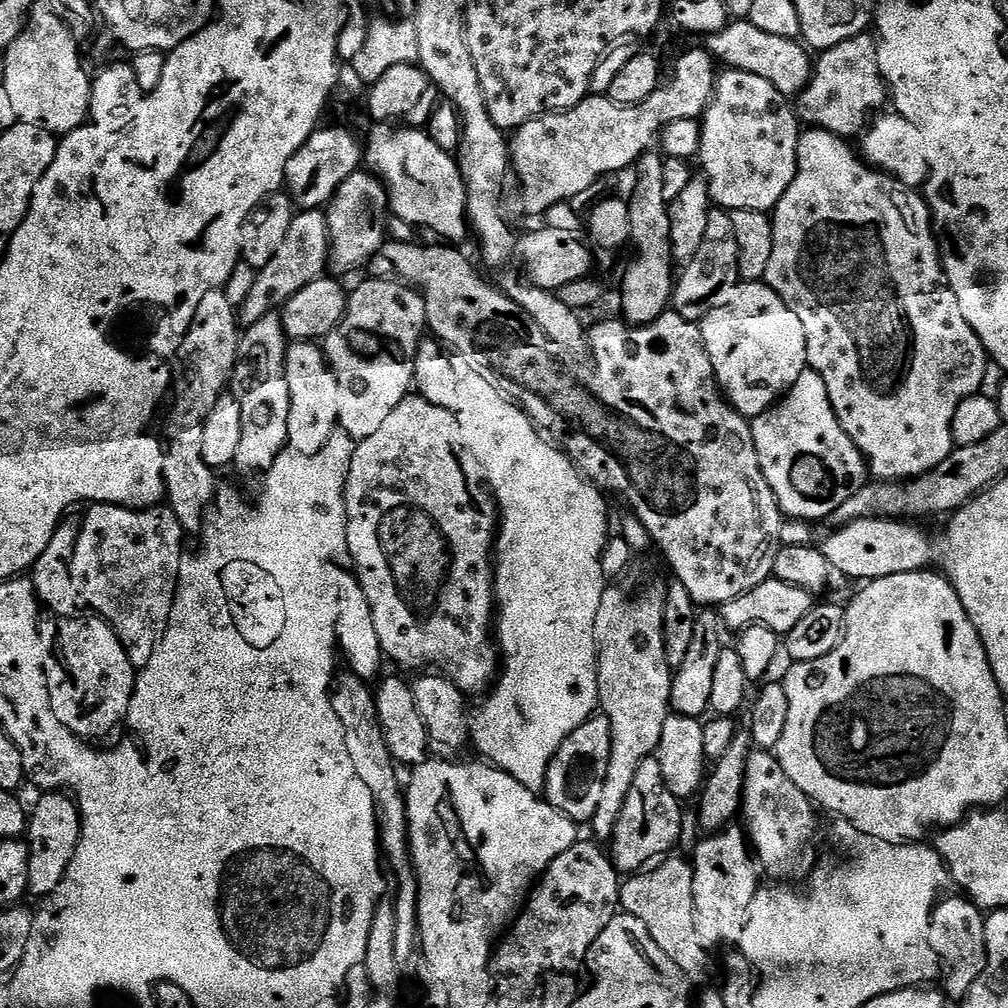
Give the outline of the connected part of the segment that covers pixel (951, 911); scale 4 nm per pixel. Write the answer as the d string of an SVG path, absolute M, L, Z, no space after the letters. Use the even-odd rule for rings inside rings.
M956 894L947 900L941 899L932 909L930 922L930 946L934 946L934 954L942 961L942 988L947 999L959 1002L974 986L978 974L988 964L986 954L986 934L984 933L985 913L977 908L971 900Z

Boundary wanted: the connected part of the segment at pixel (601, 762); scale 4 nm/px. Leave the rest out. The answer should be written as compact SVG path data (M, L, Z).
M602 714L593 715L591 720L578 726L574 734L567 736L562 746L558 746L558 754L554 754L546 770L543 799L571 820L591 822L594 810L598 810L598 802L602 798L602 786L606 786L606 770L610 770L611 749L610 722Z

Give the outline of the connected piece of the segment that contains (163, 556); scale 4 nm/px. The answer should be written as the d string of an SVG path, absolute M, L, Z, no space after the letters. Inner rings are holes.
M94 504L87 511L89 512L85 514L84 518L82 517L82 523L79 525L76 545L74 546L73 566L76 570L74 588L80 588L79 603L84 603L88 610L99 616L101 620L108 622L108 625L114 630L114 634L118 634L118 638L122 642L133 668L142 669L146 666L146 662L150 662L150 658L154 658L154 652L158 650L158 646L166 634L170 614L176 604L176 588L180 585L180 561L185 559L186 556L186 551L184 552L184 539L186 539L184 527L179 524L178 518L175 517L175 514L168 506L137 510L135 508L121 508L119 504ZM120 528L128 528L128 556L120 556L120 536L124 536L124 532L120 532Z

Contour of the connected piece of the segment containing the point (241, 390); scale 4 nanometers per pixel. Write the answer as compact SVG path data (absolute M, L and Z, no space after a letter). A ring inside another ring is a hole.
M276 314L247 325L240 337L237 365L232 373L230 388L242 406L242 438L238 441L234 468L244 476L266 474L280 453L288 448L290 386L286 376L286 354L289 343L284 321Z

